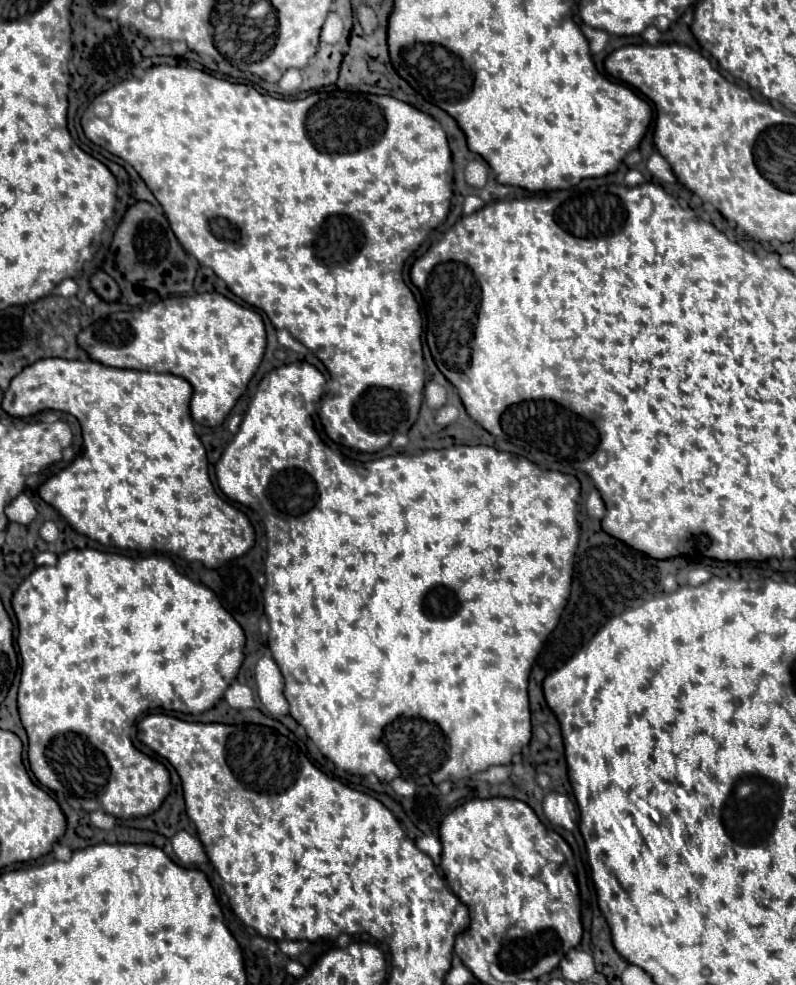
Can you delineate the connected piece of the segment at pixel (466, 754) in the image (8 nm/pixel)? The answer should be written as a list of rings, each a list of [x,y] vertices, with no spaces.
[[[289,363],[283,367],[277,367],[273,371],[269,371],[259,387],[257,393],[253,395],[245,419],[239,427],[239,433],[235,435],[235,439],[229,443],[229,447],[223,451],[217,467],[215,467],[215,475],[217,475],[217,483],[219,489],[233,501],[241,503],[241,493],[247,493],[247,505],[249,507],[257,507],[263,519],[265,527],[267,527],[267,559],[265,559],[265,577],[267,577],[267,585],[263,589],[265,595],[265,615],[269,621],[269,649],[273,653],[273,659],[277,661],[283,679],[285,679],[285,697],[289,701],[289,713],[291,717],[305,727],[309,739],[313,739],[313,743],[319,747],[319,751],[331,759],[339,769],[355,773],[355,775],[377,775],[379,781],[383,783],[391,783],[395,777],[403,777],[407,781],[413,781],[417,785],[439,785],[443,781],[453,781],[453,779],[467,779],[475,773],[481,773],[493,765],[507,765],[511,763],[513,755],[519,753],[529,741],[531,741],[531,711],[529,711],[529,693],[527,693],[527,685],[529,685],[529,673],[531,673],[531,665],[535,661],[535,657],[539,655],[543,641],[547,641],[549,633],[557,627],[559,617],[567,605],[569,599],[569,591],[571,591],[571,577],[573,577],[573,563],[575,563],[575,551],[577,551],[577,543],[579,543],[579,525],[577,525],[577,499],[581,495],[581,485],[577,481],[577,477],[567,475],[567,473],[559,473],[559,471],[549,471],[549,469],[541,469],[539,465],[535,465],[533,461],[521,457],[521,455],[513,455],[507,451],[497,451],[495,447],[489,445],[453,445],[447,449],[429,449],[423,451],[421,455],[391,455],[391,457],[383,457],[383,459],[375,459],[375,461],[367,461],[367,463],[347,463],[341,455],[341,451],[331,449],[317,433],[315,429],[315,421],[313,421],[313,413],[315,413],[315,403],[319,401],[319,397],[323,395],[323,385],[325,385],[325,377],[323,373],[313,367],[311,363]]]

